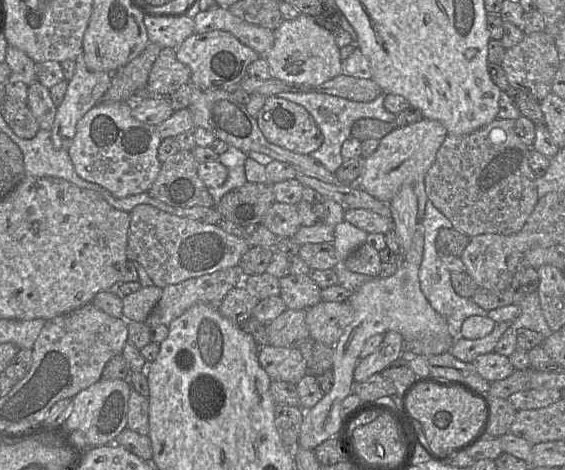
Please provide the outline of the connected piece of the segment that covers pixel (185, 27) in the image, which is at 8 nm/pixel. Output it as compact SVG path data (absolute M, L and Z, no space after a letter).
M144 16L148 40L161 48L177 50L194 31L194 20L189 17L155 18Z

